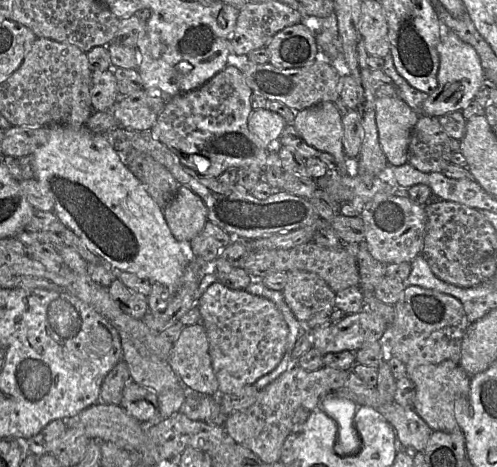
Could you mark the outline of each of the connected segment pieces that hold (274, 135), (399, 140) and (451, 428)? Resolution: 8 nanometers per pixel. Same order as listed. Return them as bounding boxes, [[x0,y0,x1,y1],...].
[[248,109,287,150],[375,97,420,164],[407,361,470,433]]

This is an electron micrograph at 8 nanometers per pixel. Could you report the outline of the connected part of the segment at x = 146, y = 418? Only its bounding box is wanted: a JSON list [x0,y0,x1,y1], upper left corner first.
[120,381,160,424]

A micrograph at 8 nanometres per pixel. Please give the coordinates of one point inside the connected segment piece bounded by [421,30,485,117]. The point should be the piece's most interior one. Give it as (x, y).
(460, 74)

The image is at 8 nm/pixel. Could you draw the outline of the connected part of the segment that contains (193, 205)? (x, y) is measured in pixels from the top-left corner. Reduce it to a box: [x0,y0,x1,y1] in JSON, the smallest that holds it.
[163,185,208,246]

